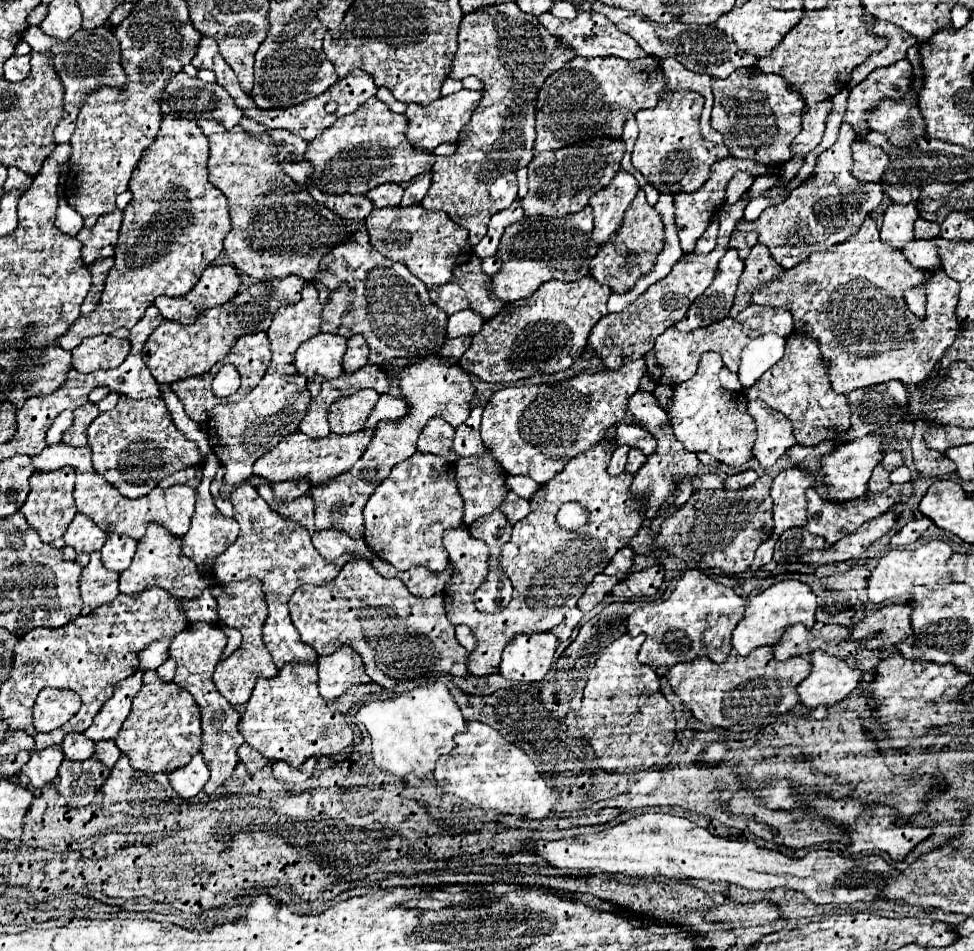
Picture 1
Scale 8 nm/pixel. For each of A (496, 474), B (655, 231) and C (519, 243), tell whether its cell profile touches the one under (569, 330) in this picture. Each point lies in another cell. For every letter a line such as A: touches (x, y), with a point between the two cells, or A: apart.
A: apart
B: touches (601, 283)
C: touches (547, 281)

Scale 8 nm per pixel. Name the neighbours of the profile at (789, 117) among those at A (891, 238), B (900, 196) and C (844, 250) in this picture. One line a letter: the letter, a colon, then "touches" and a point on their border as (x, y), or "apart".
A: apart
B: apart
C: apart

